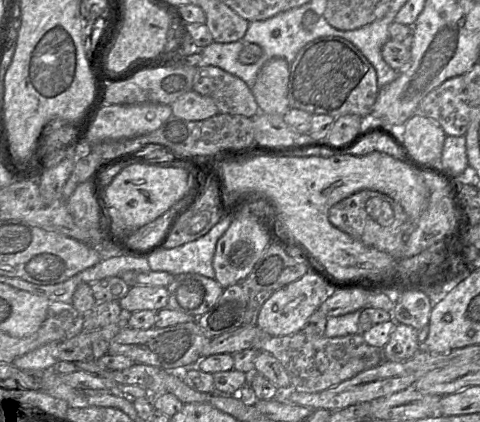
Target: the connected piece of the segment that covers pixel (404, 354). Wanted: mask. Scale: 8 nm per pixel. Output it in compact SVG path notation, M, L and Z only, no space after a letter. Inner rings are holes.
M397 324L382 350L384 360L400 362L412 358L420 350L418 330L410 325Z

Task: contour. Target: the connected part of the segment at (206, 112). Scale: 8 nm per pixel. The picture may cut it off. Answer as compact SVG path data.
M190 90L171 105L172 115L187 121L199 121L218 114L214 100Z

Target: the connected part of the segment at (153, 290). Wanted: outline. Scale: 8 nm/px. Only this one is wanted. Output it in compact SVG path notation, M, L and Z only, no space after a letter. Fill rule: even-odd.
M134 286L119 300L121 309L132 313L140 310L159 311L167 306L169 294L166 287Z

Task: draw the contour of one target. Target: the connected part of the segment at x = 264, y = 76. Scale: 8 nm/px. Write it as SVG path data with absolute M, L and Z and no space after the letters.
M283 58L268 60L259 70L251 89L260 112L284 115L289 109L289 64Z

